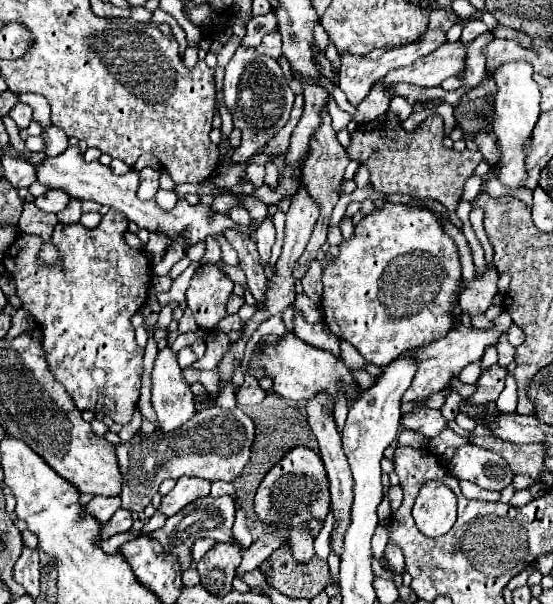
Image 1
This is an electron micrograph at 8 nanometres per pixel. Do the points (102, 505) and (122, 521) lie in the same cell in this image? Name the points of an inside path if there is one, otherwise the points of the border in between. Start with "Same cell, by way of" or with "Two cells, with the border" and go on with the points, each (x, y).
Two cells, with the border (102, 525), (105, 524), (105, 522), (108, 522), (113, 517), (113, 514), (115, 514), (115, 512), (121, 507)

